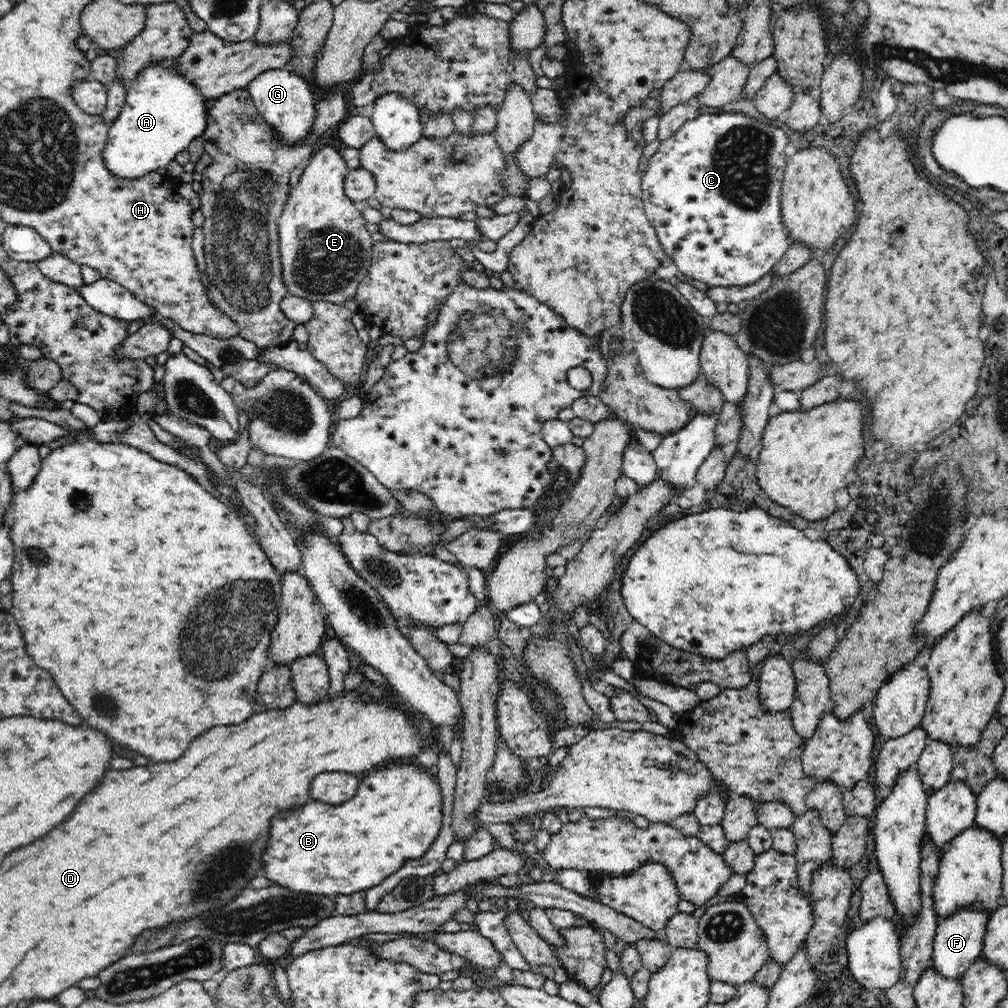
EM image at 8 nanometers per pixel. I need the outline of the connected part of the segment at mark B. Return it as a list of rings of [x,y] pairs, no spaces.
[[[400,764],[386,766],[372,772],[362,780],[356,796],[340,806],[328,806],[324,802],[308,802],[298,810],[286,810],[272,818],[272,834],[268,850],[262,856],[264,876],[278,886],[294,892],[337,896],[354,894],[372,888],[394,874],[410,860],[422,858],[434,844],[442,827],[442,798],[440,788],[420,766]]]

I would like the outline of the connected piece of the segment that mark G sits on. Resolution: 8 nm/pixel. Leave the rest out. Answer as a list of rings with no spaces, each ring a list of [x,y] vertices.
[[[288,68],[272,69],[260,73],[246,87],[256,109],[264,118],[265,124],[276,133],[276,140],[282,145],[299,145],[313,129],[315,124],[315,98],[310,81]]]

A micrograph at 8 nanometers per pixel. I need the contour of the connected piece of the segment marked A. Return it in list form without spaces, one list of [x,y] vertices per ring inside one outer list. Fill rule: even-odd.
[[[174,60],[151,64],[127,84],[124,107],[108,128],[104,150],[100,152],[112,176],[132,180],[164,168],[204,132],[207,101],[200,96],[196,85],[176,73],[174,66]]]

